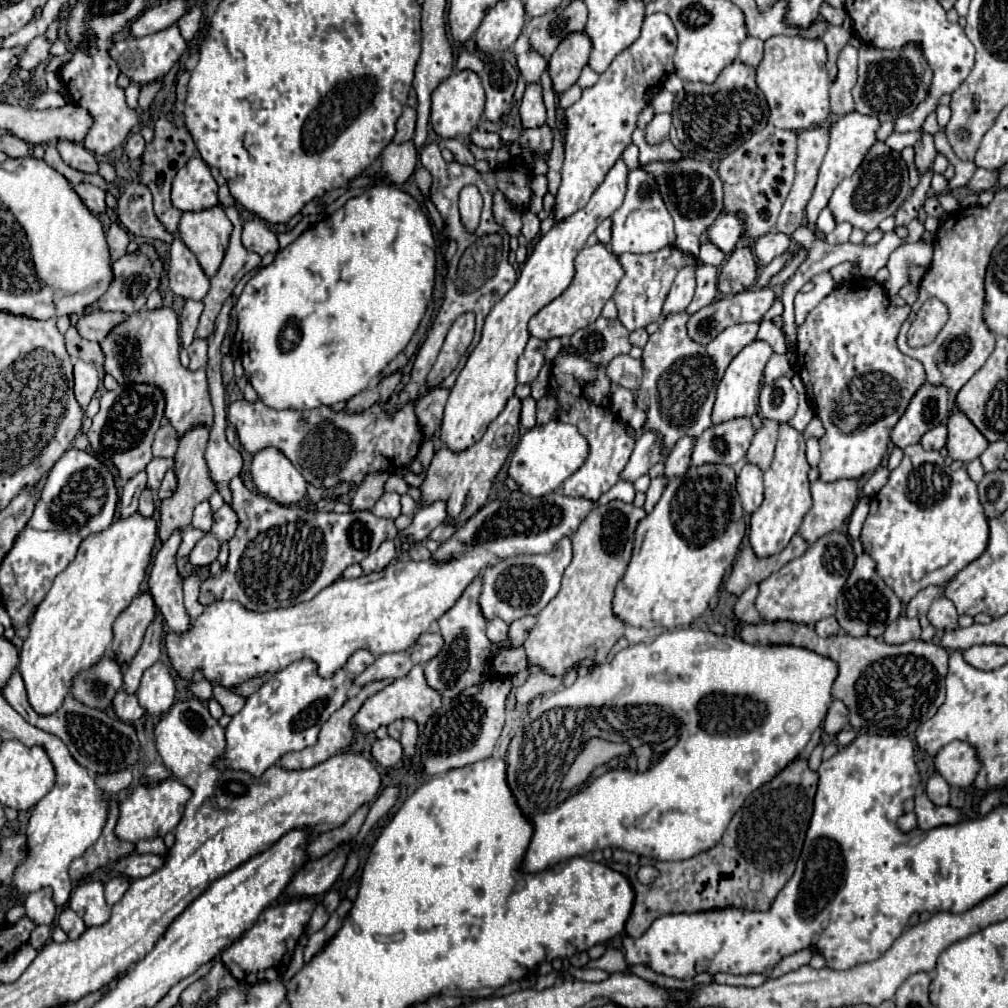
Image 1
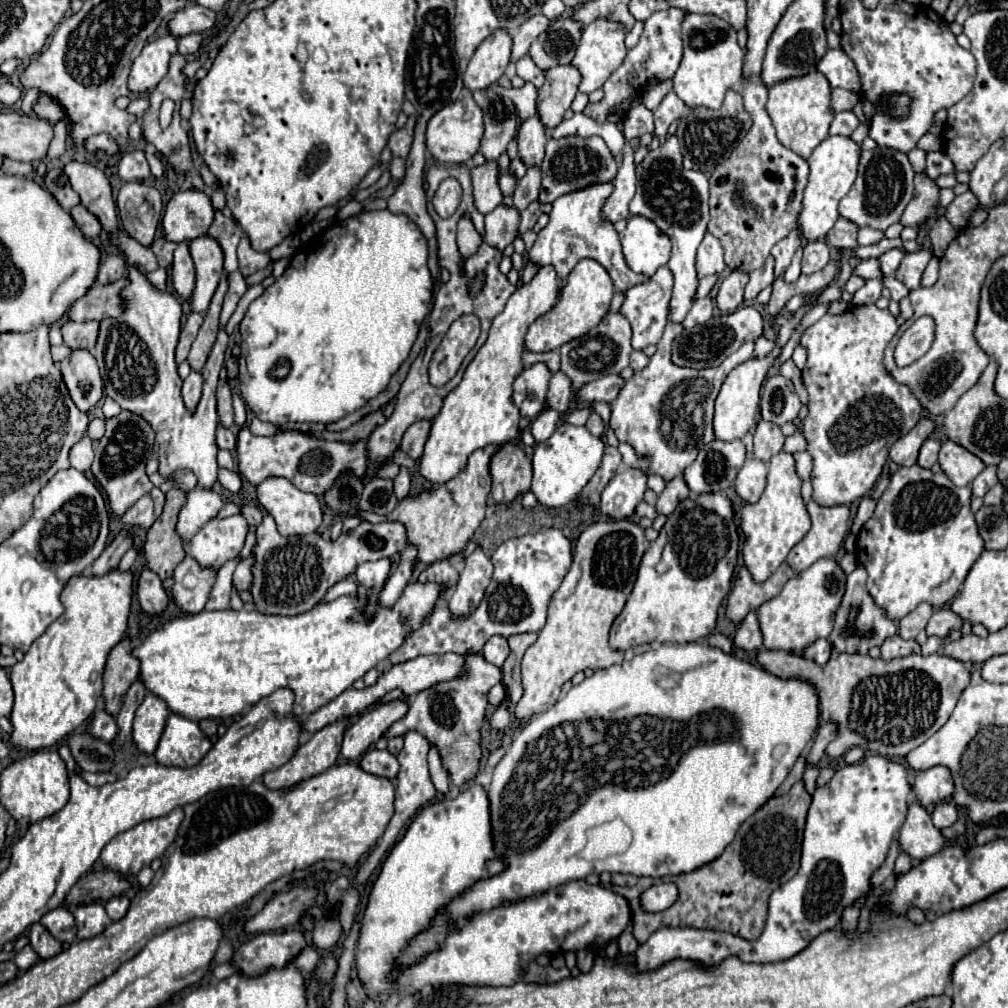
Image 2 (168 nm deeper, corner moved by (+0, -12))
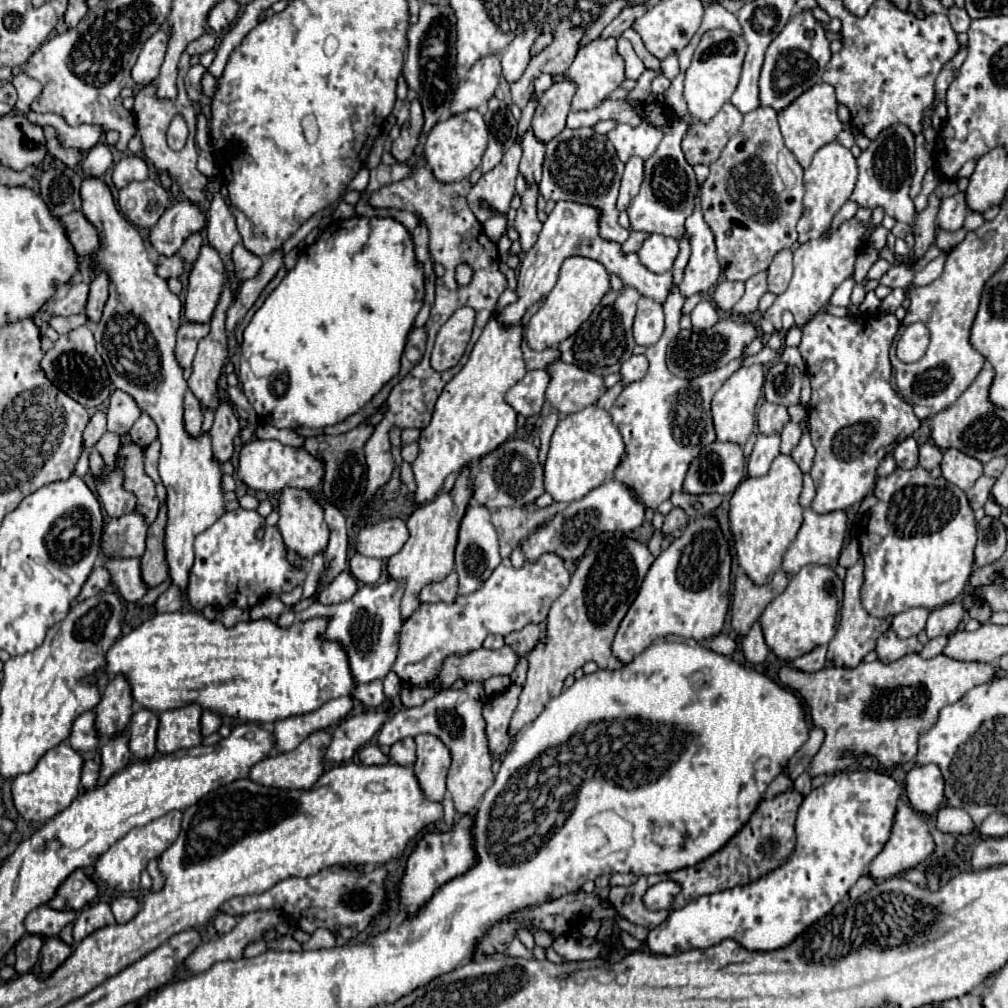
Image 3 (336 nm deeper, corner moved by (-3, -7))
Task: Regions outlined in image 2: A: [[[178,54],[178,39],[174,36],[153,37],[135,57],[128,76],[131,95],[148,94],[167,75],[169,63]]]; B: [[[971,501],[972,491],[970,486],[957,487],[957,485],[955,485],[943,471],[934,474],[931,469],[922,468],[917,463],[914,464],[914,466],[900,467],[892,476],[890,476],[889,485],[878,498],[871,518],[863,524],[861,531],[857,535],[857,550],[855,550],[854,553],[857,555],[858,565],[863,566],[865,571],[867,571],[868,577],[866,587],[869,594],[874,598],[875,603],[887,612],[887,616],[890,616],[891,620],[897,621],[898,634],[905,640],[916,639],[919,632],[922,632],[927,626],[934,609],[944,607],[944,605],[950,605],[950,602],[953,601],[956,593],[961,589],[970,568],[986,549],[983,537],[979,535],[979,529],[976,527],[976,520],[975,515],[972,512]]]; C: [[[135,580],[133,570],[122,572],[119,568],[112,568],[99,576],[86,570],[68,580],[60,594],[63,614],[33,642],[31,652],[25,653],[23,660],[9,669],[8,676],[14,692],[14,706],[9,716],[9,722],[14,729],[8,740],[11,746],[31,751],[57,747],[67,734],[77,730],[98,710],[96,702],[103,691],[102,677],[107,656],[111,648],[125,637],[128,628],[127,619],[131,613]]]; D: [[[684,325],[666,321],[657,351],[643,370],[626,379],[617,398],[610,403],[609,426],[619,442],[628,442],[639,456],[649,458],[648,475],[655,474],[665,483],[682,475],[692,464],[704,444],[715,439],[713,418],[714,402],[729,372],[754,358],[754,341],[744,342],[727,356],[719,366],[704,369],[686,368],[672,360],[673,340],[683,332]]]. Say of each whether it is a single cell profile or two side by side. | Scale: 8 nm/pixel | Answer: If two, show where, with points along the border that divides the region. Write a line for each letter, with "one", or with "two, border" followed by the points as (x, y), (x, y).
A: one
B: two, border (934, 608), (928, 602), (921, 601), (897, 622)
C: one
D: one

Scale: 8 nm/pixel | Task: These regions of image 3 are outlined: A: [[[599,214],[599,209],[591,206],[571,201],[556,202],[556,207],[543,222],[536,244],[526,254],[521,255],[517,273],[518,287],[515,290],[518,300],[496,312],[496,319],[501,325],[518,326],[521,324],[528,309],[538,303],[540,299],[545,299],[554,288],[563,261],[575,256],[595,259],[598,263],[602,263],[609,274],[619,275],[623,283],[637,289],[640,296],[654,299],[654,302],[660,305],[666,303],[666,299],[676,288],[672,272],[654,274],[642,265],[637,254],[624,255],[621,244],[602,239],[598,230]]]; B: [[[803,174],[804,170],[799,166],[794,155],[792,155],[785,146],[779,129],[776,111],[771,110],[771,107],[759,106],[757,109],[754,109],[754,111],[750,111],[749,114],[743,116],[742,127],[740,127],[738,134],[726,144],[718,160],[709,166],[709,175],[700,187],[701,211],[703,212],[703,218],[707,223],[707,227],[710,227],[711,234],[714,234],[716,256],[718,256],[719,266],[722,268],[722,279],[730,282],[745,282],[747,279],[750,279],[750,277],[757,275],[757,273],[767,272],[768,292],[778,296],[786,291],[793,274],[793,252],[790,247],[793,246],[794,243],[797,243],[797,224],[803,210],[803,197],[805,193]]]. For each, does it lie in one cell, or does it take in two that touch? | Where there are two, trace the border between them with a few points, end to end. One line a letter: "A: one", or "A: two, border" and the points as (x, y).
A: one
B: two, border (789, 248), (780, 250), (773, 257), (766, 269), (767, 271)

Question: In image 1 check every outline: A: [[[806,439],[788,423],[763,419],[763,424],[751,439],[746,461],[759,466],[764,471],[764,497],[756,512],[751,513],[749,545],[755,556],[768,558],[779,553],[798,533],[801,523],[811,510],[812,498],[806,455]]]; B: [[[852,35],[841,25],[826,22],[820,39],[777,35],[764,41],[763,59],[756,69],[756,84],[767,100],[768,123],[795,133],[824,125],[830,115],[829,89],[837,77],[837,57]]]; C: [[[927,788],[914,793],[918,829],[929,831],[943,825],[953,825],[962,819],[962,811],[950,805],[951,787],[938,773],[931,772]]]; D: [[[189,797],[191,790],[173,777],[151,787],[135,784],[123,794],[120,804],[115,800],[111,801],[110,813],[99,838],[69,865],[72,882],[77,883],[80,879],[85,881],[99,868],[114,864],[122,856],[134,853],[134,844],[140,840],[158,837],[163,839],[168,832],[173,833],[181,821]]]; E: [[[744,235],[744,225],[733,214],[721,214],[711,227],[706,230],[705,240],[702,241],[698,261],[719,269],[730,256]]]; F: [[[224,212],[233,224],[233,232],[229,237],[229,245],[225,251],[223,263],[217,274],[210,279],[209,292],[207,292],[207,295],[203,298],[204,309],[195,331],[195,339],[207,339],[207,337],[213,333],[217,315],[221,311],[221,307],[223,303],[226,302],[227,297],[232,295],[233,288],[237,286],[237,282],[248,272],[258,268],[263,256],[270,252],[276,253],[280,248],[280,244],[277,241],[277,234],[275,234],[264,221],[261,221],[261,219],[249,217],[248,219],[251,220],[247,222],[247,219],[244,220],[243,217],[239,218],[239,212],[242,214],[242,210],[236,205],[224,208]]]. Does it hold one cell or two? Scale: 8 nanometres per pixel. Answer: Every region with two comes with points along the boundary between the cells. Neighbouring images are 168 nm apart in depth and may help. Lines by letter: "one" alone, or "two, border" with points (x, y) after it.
A: two, border (780, 423), (778, 425), (773, 456), (764, 471)
B: two, border (819, 39), (825, 47), (827, 57), (824, 68), (832, 80)
C: two, border (924, 789), (928, 798), (936, 806), (949, 805)
D: two, border (119, 804), (118, 816), (113, 832), (120, 839), (133, 844)
E: two, border (705, 240), (710, 241), (727, 257)
F: two, border (243, 219), (241, 223), (241, 243), (247, 249), (262, 256)

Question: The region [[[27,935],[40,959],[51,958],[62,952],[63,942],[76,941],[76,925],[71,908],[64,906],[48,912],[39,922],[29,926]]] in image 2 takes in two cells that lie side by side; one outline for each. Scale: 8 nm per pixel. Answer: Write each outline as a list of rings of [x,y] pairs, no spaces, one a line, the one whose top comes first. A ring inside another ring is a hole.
[[[69,906],[55,908],[43,916],[40,921],[59,942],[74,943],[77,940],[75,920]]]
[[[41,921],[31,924],[28,928],[27,935],[31,946],[39,954],[40,959],[51,958],[55,954],[62,952],[62,942],[55,939],[51,932],[47,931],[47,928],[41,924]]]

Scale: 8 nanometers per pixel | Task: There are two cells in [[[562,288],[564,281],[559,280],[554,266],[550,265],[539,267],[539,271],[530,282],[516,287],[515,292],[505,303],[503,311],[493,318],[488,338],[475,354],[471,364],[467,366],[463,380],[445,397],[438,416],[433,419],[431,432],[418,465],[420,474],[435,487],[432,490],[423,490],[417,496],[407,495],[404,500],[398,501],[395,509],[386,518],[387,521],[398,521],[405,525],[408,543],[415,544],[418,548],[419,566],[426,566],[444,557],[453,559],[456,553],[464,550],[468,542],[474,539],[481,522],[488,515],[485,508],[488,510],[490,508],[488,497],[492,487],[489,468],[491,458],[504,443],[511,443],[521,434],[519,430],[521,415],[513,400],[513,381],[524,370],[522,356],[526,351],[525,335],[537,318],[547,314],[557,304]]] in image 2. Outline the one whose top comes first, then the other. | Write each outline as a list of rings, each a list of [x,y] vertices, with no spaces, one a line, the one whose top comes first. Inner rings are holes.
[[[543,265],[527,284],[516,287],[507,303],[493,318],[486,342],[467,366],[463,380],[445,397],[418,462],[420,474],[433,485],[445,484],[467,467],[469,456],[489,444],[511,443],[519,437],[520,411],[513,400],[513,381],[524,366],[522,356],[529,326],[544,316],[561,297],[564,281],[557,277],[554,266]]]
[[[493,443],[475,450],[468,458],[467,467],[455,478],[436,485],[432,490],[423,490],[417,496],[407,495],[389,513],[386,520],[402,522],[407,529],[408,543],[417,546],[419,566],[426,566],[444,557],[453,559],[456,553],[464,550],[468,542],[474,539],[481,522],[488,515],[485,508],[490,508],[488,497],[492,487],[489,465],[500,448],[501,444]]]

